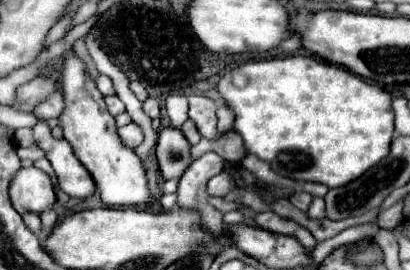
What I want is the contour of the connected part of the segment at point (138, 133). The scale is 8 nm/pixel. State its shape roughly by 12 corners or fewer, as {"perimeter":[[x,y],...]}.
{"perimeter":[[134,122],[118,128],[130,148],[140,146],[144,132]]}

